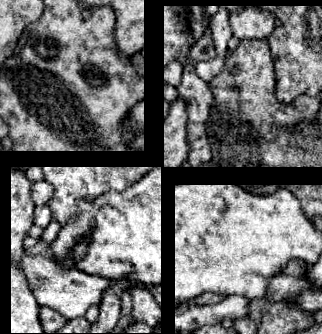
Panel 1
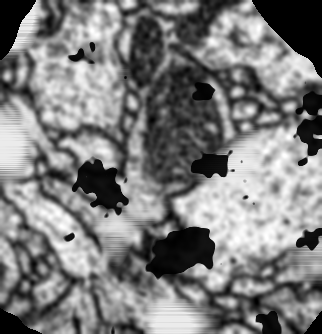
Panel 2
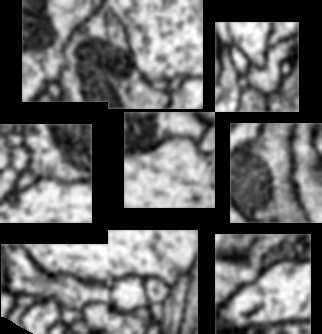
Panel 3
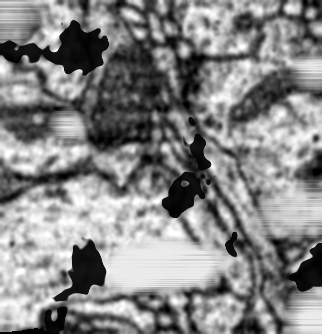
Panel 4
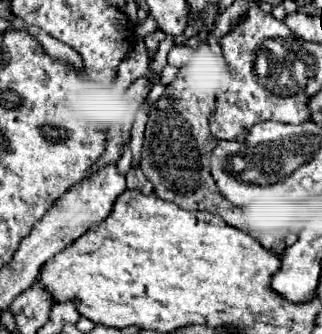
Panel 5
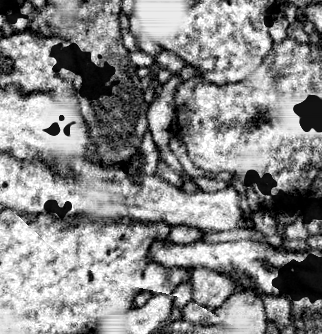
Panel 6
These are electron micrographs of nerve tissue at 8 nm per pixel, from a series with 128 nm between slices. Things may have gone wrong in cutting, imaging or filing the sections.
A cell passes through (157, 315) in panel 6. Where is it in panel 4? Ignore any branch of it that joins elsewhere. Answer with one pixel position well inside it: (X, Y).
(126, 310)

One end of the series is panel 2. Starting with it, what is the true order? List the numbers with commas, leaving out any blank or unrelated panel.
2, 3, 1, 5, 4, 6

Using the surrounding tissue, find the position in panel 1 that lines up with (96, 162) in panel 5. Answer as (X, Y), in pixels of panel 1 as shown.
(129, 107)

